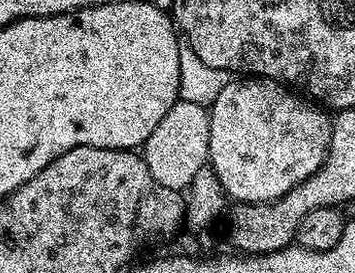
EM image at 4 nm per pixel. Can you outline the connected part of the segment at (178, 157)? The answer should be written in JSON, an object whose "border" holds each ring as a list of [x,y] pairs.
{"border":[[[179,100],[171,112],[159,120],[155,132],[147,136],[143,157],[147,168],[151,168],[151,176],[155,176],[163,188],[188,191],[196,174],[206,169],[209,162],[209,113],[204,106]]]}

